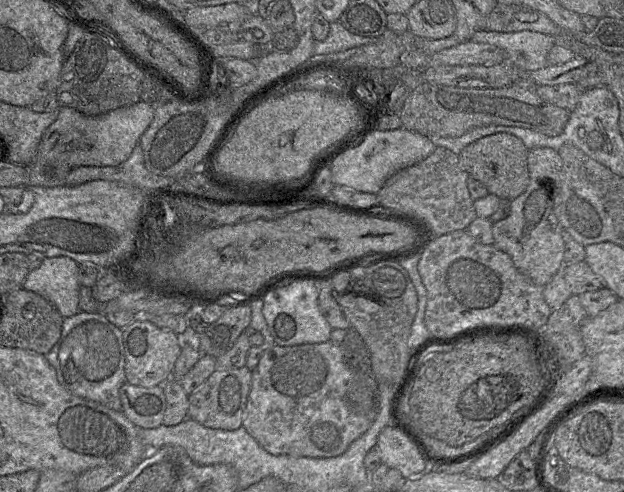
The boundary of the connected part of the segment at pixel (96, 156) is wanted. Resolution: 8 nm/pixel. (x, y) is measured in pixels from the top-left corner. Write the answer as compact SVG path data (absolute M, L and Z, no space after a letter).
M141 100L97 116L86 116L74 108L59 106L57 119L42 135L36 160L58 160L72 168L117 166L130 157L153 118L153 106Z

